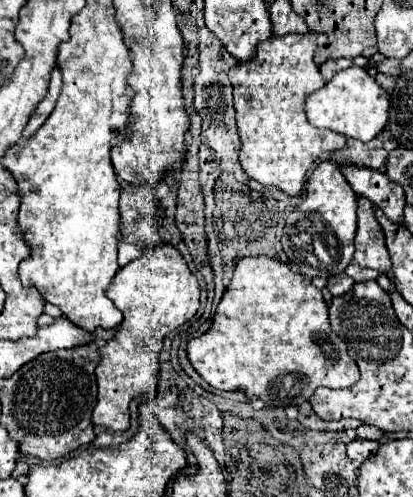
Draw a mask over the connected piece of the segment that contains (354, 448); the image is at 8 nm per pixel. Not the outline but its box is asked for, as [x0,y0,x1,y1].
[347,438,379,464]

